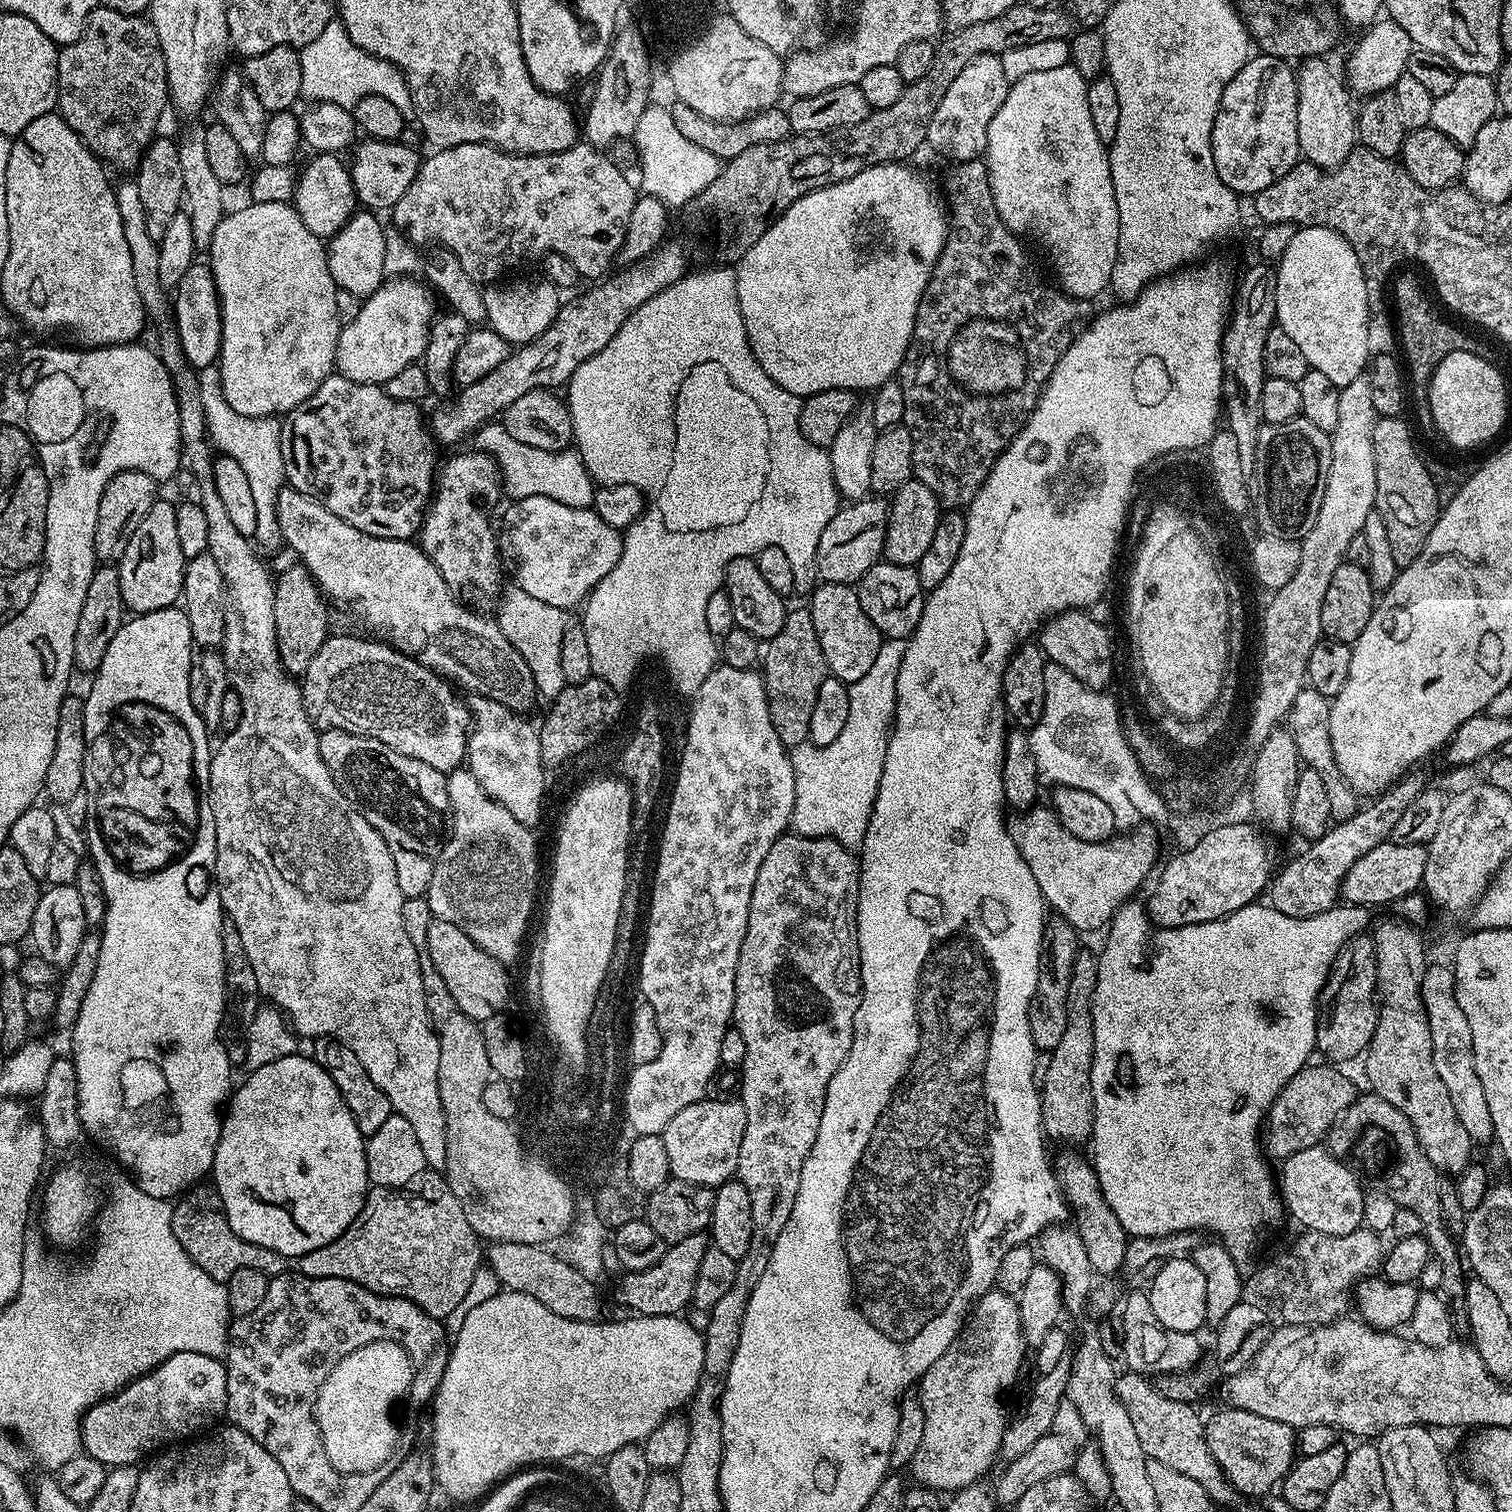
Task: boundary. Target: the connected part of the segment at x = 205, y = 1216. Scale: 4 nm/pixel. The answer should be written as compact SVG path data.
M219 1194L192 1196L192 1200L186 1200L180 1196L179 1198L184 1201L184 1204L181 1204L178 1199L175 1201L180 1212L172 1209L172 1229L178 1242L182 1242L182 1250L186 1250L186 1254L190 1254L193 1262L202 1266L202 1270L206 1270L206 1274L210 1274L210 1278L221 1282L228 1281L230 1274L234 1274L234 1270L243 1268L262 1270L262 1274L266 1274L269 1278L281 1276L282 1273L289 1271L289 1257L278 1254L278 1250L260 1252L262 1246L254 1246L250 1242L238 1238L238 1234L234 1234L234 1230L230 1230L230 1222L226 1218L222 1202L216 1204L216 1199L219 1197Z

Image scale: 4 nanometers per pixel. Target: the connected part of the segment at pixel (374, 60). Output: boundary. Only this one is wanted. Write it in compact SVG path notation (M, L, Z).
M332 19L310 42L299 49L302 62L302 93L312 102L330 102L351 110L355 104L367 96L386 98L405 118L413 115L412 99L404 73L389 60L370 55L366 50L354 46L350 42L350 34L346 34L344 25L339 19Z

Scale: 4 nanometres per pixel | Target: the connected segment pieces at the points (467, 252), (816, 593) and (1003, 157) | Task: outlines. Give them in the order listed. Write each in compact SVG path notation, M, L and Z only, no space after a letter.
M578 142L573 148L567 148L561 152L538 154L537 156L517 156L514 152L501 152L499 148L493 148L491 144L459 144L453 148L433 151L431 154L433 156L429 160L427 157L421 163L414 182L410 182L410 190L406 190L406 194L402 194L402 198L398 198L395 208L391 209L390 216L393 220L391 223L396 230L408 237L416 246L437 244L441 248L449 248L458 256L463 269L470 274L470 278L476 284L491 285L503 277L500 276L503 272L508 272L511 268L516 268L519 264L534 259L535 256L543 258L550 252L562 254L562 258L570 258L570 262L574 262L574 266L578 266L581 277L588 279L589 276L589 281L592 282L599 281L613 267L618 250L622 246L622 238L626 238L630 214L633 213L638 192L636 188L632 189L627 174L623 172L625 169L611 155L605 154L599 148L592 147L587 142Z
M821 583L812 589L810 599L812 601L807 601L806 607L814 618L814 634L818 634L829 673L846 685L858 682L858 678L866 678L870 666L874 666L874 658L878 658L882 637L874 622L866 618L866 610L862 610L862 602L858 602L855 587Z
M1071 62L1053 68L1039 68L1036 72L1011 81L1006 102L1002 102L1002 106L998 106L998 114L990 118L990 130L986 134L986 146L982 156L988 165L988 185L1000 221L1015 236L1028 242L1033 240L1048 255L1049 262L1056 267L1057 278L1055 279L1063 291L1070 296L1075 296L1077 300L1091 301L1092 296L1098 295L1103 288L1105 291L1112 283L1114 262L1118 258L1118 201L1114 198L1114 178L1110 174L1108 148L1105 141L1098 138L1098 133L1094 130L1094 122L1090 119L1090 101L1086 99L1088 86L1089 81Z

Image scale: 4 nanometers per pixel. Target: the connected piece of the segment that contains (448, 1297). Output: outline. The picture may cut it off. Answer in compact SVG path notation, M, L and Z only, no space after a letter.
M426 1170L410 1178L404 1188L373 1187L364 1199L358 1218L354 1218L352 1225L341 1236L294 1260L295 1271L301 1276L346 1278L382 1296L401 1296L441 1322L447 1321L447 1316L467 1298L480 1264L482 1268L482 1241L470 1222L466 1222L462 1202L454 1198L447 1179L436 1170Z

